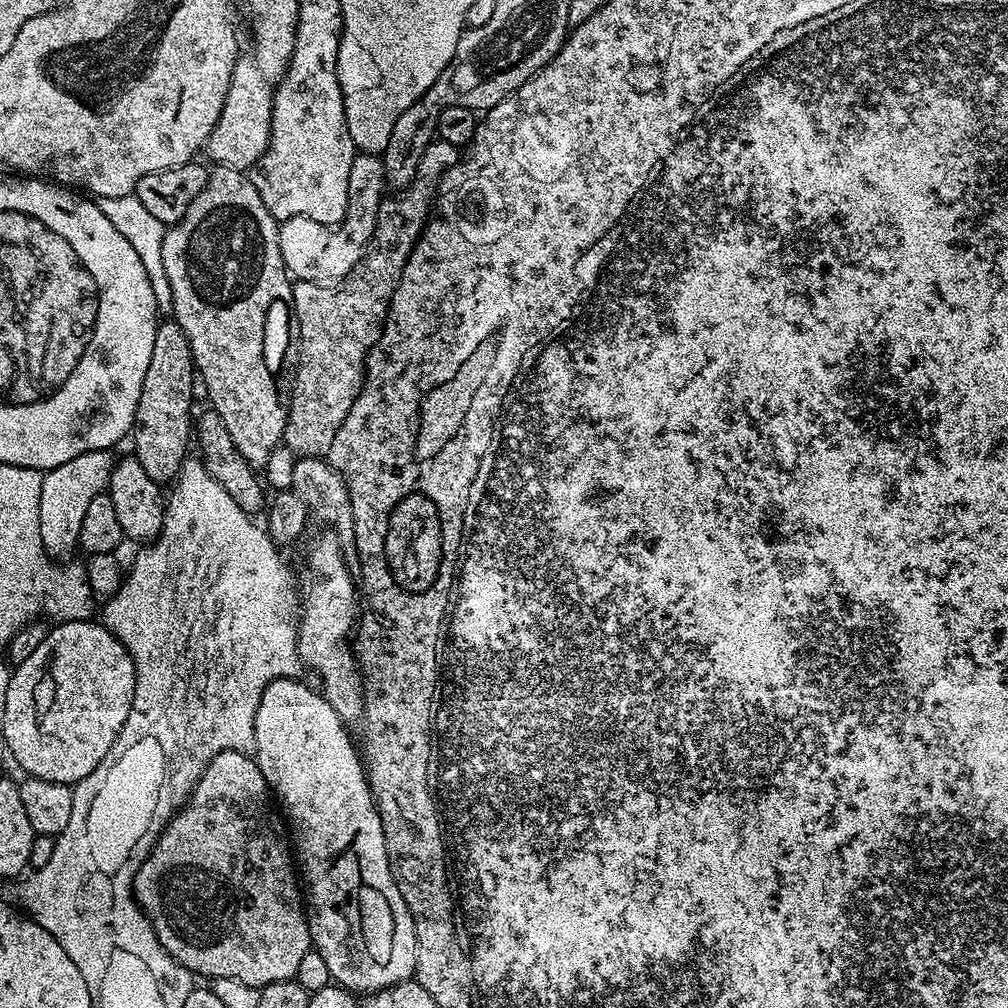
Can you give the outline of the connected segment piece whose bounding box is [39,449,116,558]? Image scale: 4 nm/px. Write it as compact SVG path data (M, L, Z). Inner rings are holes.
M111 449L87 451L86 454L80 454L45 473L39 502L39 529L43 546L50 556L60 558L59 556L66 556L77 549L83 515L86 514L91 499L107 491L116 461L113 454Z

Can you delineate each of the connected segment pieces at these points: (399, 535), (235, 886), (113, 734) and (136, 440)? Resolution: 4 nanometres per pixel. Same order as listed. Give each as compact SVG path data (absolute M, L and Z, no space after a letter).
M412 492L397 502L388 519L384 557L396 583L408 592L424 592L436 581L444 551L440 515L430 498L420 492Z
M223 752L218 754L206 766L202 778L196 782L192 795L184 803L183 808L173 816L170 823L165 826L164 832L156 839L156 844L150 850L150 854L136 872L132 891L136 897L136 903L140 905L141 910L152 924L156 937L160 939L160 945L197 977L234 979L246 986L262 989L267 984L293 979L298 970L298 962L302 962L302 957L312 948L312 935L308 929L309 913L306 911L306 900L302 895L302 884L298 879L297 869L294 867L294 852L290 847L290 836L286 831L286 824L281 813L278 808L278 813L276 813L275 807L277 808L277 805L274 803L274 796L268 787L266 778L262 778L262 770L249 753Z
M95 619L60 622L48 631L30 658L13 667L11 673L2 731L13 758L28 776L69 786L79 784L110 754L122 726L126 726L136 685L134 662L126 646Z
M175 318L161 319L156 325L156 333L154 334L154 351L150 353L150 366L146 366L146 378L142 378L142 390L138 398L138 410L134 414L134 422L132 423L132 431L130 433L130 441L132 440L132 448L134 451L134 458L142 466L142 470L146 470L146 474L150 474L150 478L154 478L154 482L161 486L168 486L175 481L176 476L180 472L181 466L184 465L188 452L188 440L190 444L190 437L194 432L194 412L192 416L192 407L194 401L191 396L191 380L194 373L194 365L192 362L192 351L190 350L190 342L186 342L186 334L182 334L182 326L178 326Z

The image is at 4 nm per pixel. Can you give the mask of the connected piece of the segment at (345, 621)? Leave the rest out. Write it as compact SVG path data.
M324 530L308 552L308 589L304 592L300 624L298 620L296 649L301 665L320 679L322 695L330 706L334 706L340 721L345 726L353 726L359 725L364 718L366 685L364 674L356 663L353 645L349 643L358 616L358 584L356 588L348 572L351 572L350 566L344 561L339 535L335 531Z

